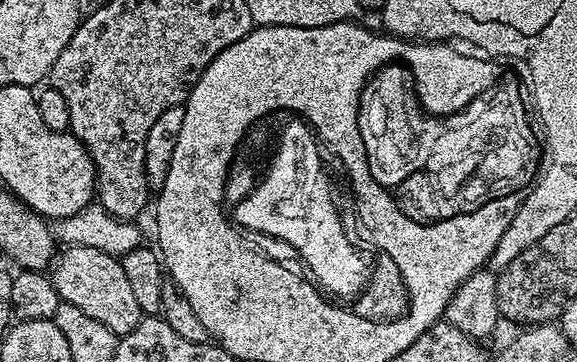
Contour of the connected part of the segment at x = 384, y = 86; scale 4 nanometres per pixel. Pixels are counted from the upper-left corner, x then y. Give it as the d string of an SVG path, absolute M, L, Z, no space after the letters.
M386 65L386 66L378 69L376 71L376 73L373 74L373 76L370 77L369 80L365 83L365 87L361 91L361 100L359 101L359 109L357 110L357 120L359 121L359 133L363 137L363 149L367 153L367 169L371 173L371 177L375 177L375 181L379 181L379 185L381 187L386 188L386 189L394 189L393 187L399 186L400 183L404 181L404 179L411 178L412 175L416 173L416 171L421 171L424 169L424 167L429 167L432 165L432 163L437 163L438 169L441 170L440 190L442 192L444 192L444 194L449 195L450 197L452 197L452 199L479 199L479 203L477 203L477 205L475 205L475 203L473 203L473 205L471 205L471 211L467 212L467 214L466 214L467 216L470 216L472 214L478 214L480 211L486 210L486 208L488 208L488 206L491 205L490 203L487 203L487 201L493 201L493 203L499 202L499 204L502 204L502 202L505 200L505 198L508 198L511 195L515 195L515 194L518 194L520 196L529 195L533 191L533 185L534 185L534 183L537 182L538 174L543 166L543 163L542 163L543 139L542 139L542 136L539 134L538 128L535 126L535 123L534 123L535 128L533 128L533 123L531 120L529 120L529 111L527 108L525 108L525 99L526 99L526 103L527 103L527 95L526 95L526 92L525 92L525 95L523 92L521 92L520 81L517 79L505 79L505 80L504 79L505 78L502 78L500 81L494 83L493 86L490 87L488 91L485 91L484 93L482 93L482 95L480 95L479 97L475 97L475 101L471 101L469 104L467 104L467 106L465 106L462 111L457 111L457 112L455 112L454 115L446 115L444 117L438 117L435 115L430 115L429 112L426 111L425 108L422 107L421 104L417 102L417 93L416 93L416 91L413 90L413 85L412 85L412 82L411 82L410 77L409 77L408 70L406 70L406 68L404 66Z

